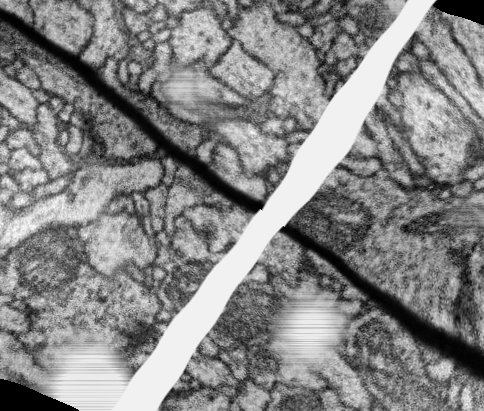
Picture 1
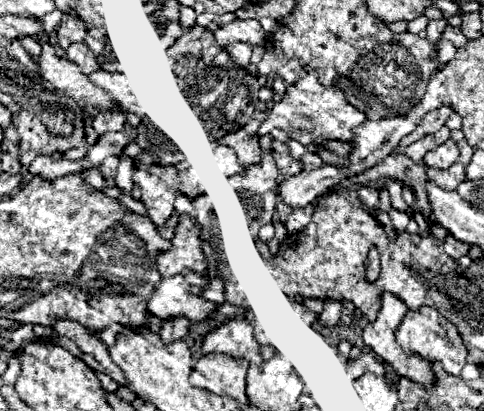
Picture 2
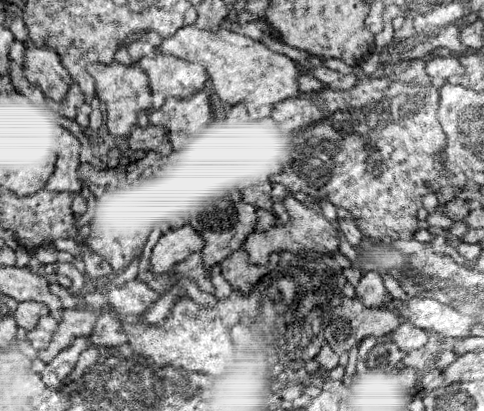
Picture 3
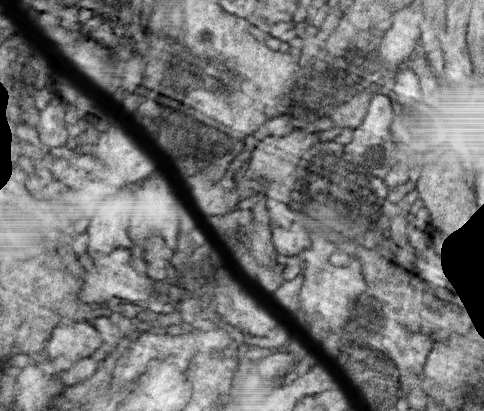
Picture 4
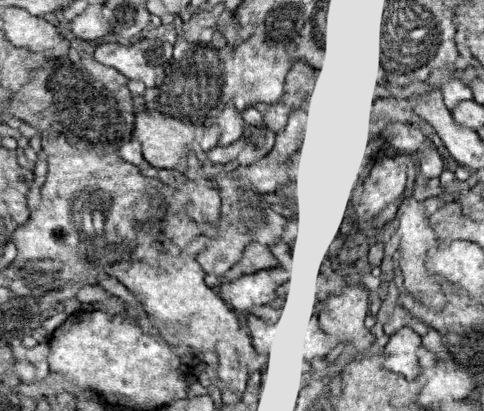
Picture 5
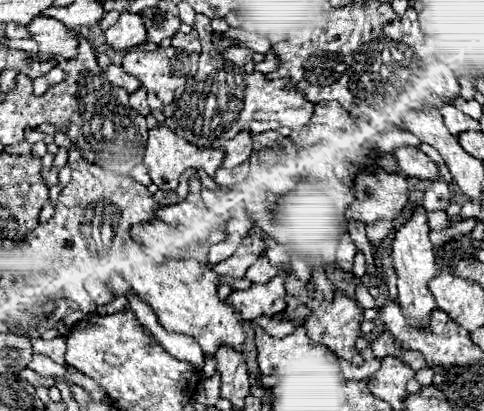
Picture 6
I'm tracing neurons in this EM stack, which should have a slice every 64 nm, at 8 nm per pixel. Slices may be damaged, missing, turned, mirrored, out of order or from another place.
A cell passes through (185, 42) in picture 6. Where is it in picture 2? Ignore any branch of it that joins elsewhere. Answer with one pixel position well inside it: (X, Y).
(212, 49)

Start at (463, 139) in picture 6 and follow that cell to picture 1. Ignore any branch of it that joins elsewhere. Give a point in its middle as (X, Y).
(22, 137)

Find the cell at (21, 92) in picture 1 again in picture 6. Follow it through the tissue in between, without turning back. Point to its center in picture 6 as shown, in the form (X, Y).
(428, 127)

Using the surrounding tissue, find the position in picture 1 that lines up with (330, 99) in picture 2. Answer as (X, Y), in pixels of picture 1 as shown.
(102, 256)

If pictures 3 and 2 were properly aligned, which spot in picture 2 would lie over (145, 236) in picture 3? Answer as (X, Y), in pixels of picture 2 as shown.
(316, 215)

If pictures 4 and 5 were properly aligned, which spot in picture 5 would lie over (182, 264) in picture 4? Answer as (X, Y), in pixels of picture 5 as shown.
(332, 264)

